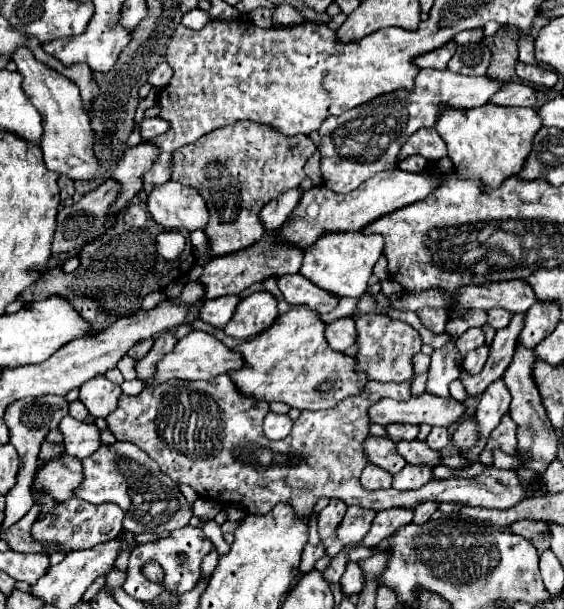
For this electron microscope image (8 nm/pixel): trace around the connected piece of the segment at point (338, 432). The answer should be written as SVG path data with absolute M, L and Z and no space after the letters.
M221 374L221 376L217 376L217 378L213 378L213 380L207 380L207 382L165 382L165 386L149 386L149 390L143 390L143 392L137 394L137 396L125 396L125 394L123 394L123 396L119 398L117 410L107 418L107 426L109 426L109 430L113 432L113 436L115 436L117 440L121 440L121 442L131 442L131 444L139 446L145 454L149 454L149 456L159 464L159 468L161 468L171 480L189 484L201 498L209 498L209 500L213 498L213 500L217 500L217 502L221 502L221 504L243 504L247 513L252 515L263 515L265 512L269 512L277 502L289 502L289 504L295 508L295 512L297 512L299 516L309 516L311 510L313 510L313 504L315 504L321 496L345 500L347 506L353 506L353 504L355 504L355 506L363 506L363 508L373 508L373 510L387 510L387 508L401 508L401 506L405 506L405 508L417 508L417 506L423 504L423 502L437 502L437 500L439 500L439 502L459 502L459 504L467 504L467 506L483 506L483 508L507 510L507 508L515 506L517 502L521 502L521 500L525 498L525 486L519 482L517 474L511 472L511 470L499 470L499 468L495 468L495 466L487 466L477 478L431 480L431 482L427 482L425 486L421 486L421 488L417 488L417 490L409 490L409 492L401 492L401 490L393 490L393 488L391 488L391 490L375 490L375 492L369 492L369 490L365 490L365 488L359 484L359 474L361 474L361 470L367 466L367 454L365 454L363 442L371 436L371 434L369 434L369 424L371 424L371 420L369 420L369 414L367 414L367 412L369 412L369 406L373 406L375 402L379 402L379 400L385 398L385 396L391 396L391 398L393 398L393 394L397 394L397 400L411 398L409 386L411 386L411 382L403 382L403 384L393 384L393 382L389 382L389 384L385 384L385 382L367 382L365 388L363 388L363 392L361 392L359 396L353 396L353 398L343 400L343 402L339 402L335 408L321 410L321 412L309 412L309 410L301 412L301 416L297 418L297 424L293 426L291 434L289 434L287 438L283 438L283 440L277 440L277 442L273 442L273 440L269 440L269 438L263 438L263 430L261 430L261 408L265 408L265 402L257 402L257 400L253 400L253 398L245 398L243 394L239 394L237 388L233 386L233 380L231 380L227 374Z

